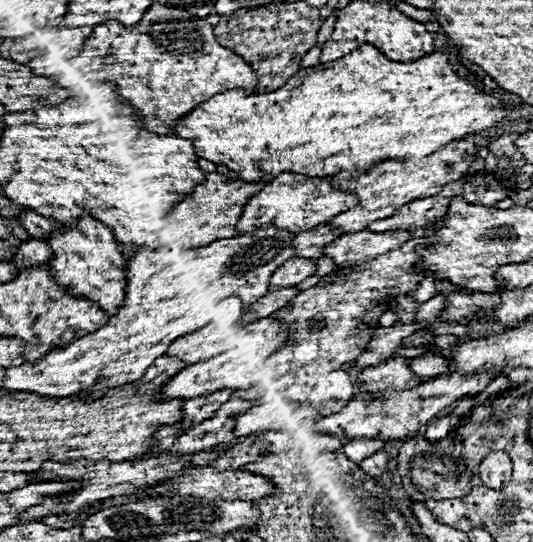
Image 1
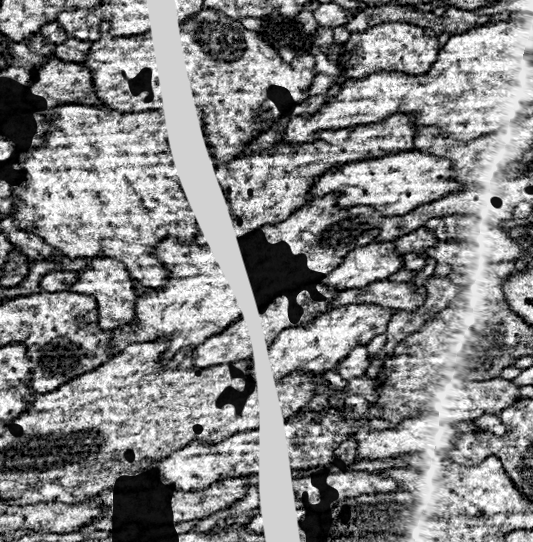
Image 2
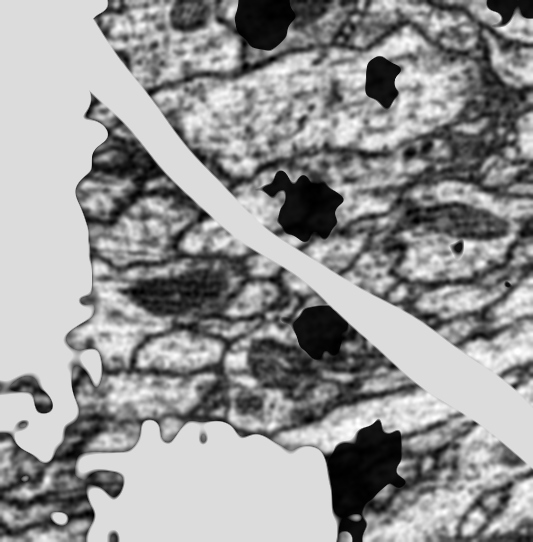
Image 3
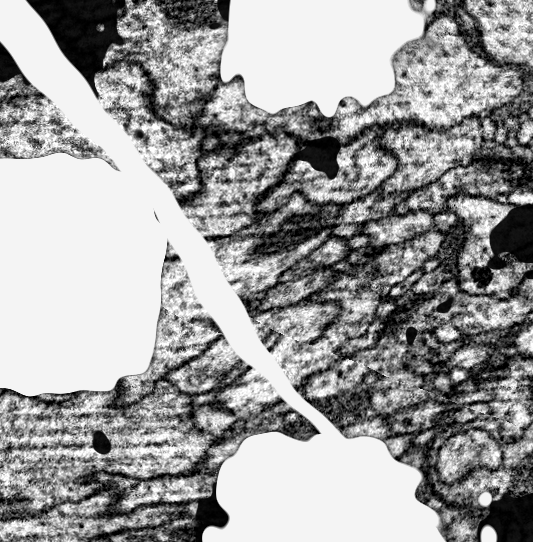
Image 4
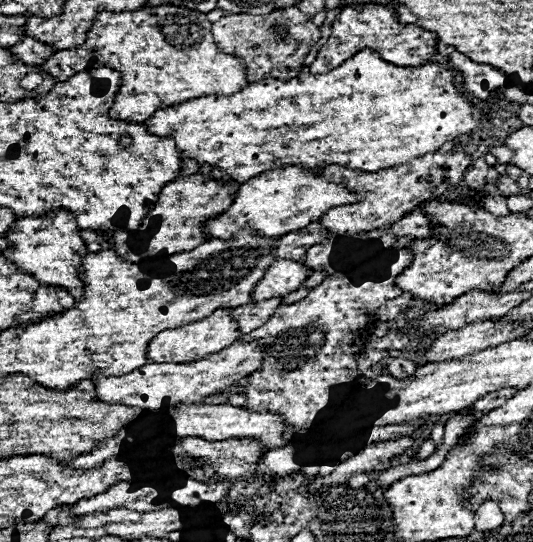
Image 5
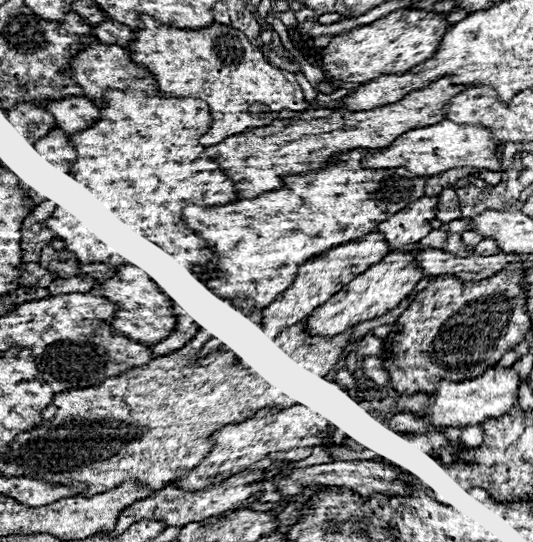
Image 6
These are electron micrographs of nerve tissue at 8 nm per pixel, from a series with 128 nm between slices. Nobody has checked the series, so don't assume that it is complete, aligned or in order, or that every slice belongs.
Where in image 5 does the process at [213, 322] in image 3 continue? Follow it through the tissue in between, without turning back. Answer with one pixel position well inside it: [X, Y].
[251, 316]

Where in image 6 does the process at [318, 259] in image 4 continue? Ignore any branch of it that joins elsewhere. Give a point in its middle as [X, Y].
[413, 224]

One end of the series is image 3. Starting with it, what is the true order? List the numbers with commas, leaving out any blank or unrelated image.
3, 5, 1, 4, 2, 6

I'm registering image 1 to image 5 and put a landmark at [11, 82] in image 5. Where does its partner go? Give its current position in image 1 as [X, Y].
[12, 96]

